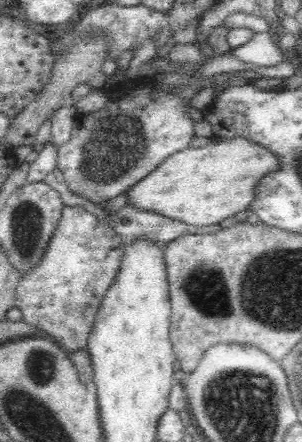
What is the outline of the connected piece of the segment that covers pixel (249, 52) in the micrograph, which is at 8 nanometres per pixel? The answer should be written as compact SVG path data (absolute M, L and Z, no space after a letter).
M258 32L254 37L240 45L232 47L230 52L244 63L251 63L259 67L274 67L286 59L284 52L279 48L276 37L268 32Z

